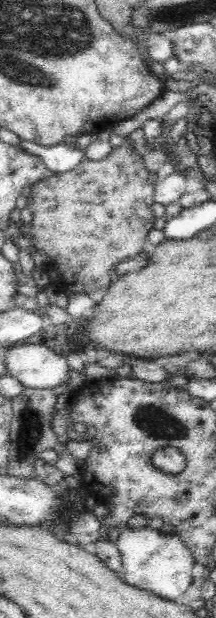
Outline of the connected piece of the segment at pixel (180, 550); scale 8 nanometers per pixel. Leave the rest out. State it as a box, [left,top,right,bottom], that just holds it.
[115,525,196,601]

